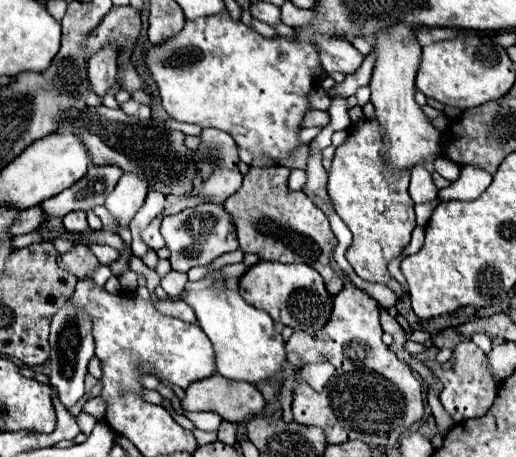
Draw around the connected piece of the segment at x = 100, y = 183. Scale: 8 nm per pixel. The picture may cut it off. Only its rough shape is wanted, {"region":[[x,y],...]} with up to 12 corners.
{"region":[[90,164],[76,186],[40,204],[36,232],[64,230],[64,214],[104,204],[118,166]]}

